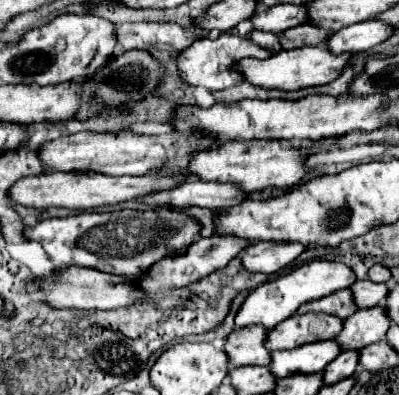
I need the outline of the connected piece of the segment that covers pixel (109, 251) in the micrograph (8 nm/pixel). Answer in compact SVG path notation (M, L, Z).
M173 208L153 210L115 210L115 212L81 212L67 218L49 218L27 228L31 240L41 242L47 256L57 268L85 266L119 276L141 276L163 256L183 254L199 236L201 224L189 214Z

